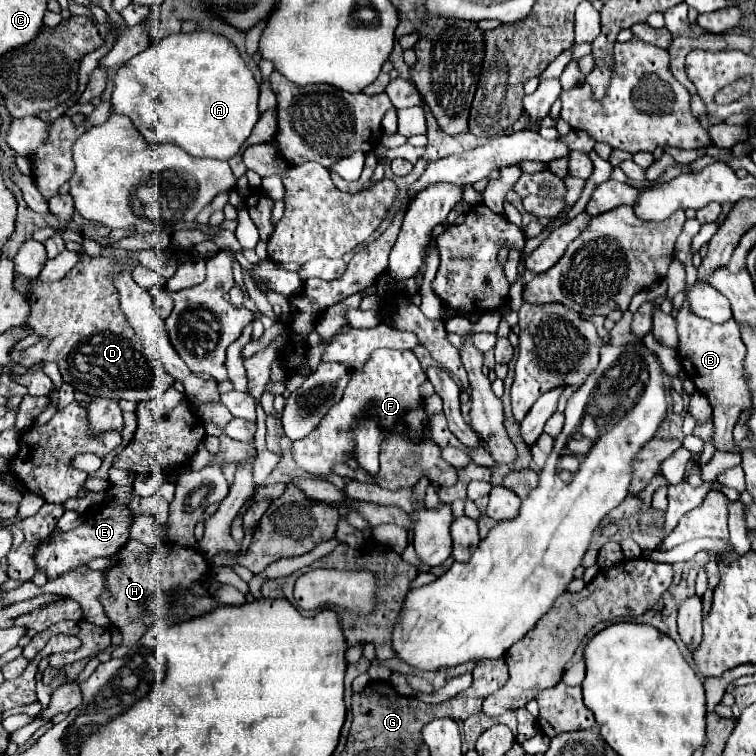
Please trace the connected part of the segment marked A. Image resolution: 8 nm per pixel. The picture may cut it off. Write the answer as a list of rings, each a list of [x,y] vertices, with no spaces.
[[[211,30],[177,32],[133,56],[115,74],[113,110],[133,120],[147,142],[173,142],[193,156],[229,160],[259,120],[259,84],[237,46]]]

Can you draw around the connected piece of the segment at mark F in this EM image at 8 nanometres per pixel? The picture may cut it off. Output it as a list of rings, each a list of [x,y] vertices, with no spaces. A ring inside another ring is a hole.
[[[375,350],[367,360],[367,366],[351,374],[341,402],[327,412],[319,428],[293,444],[293,460],[307,474],[321,480],[329,478],[335,464],[347,464],[347,460],[355,458],[353,424],[363,418],[371,418],[383,432],[403,434],[413,444],[419,444],[419,440],[425,438],[429,424],[425,400],[419,394],[425,380],[427,376],[411,350]]]

